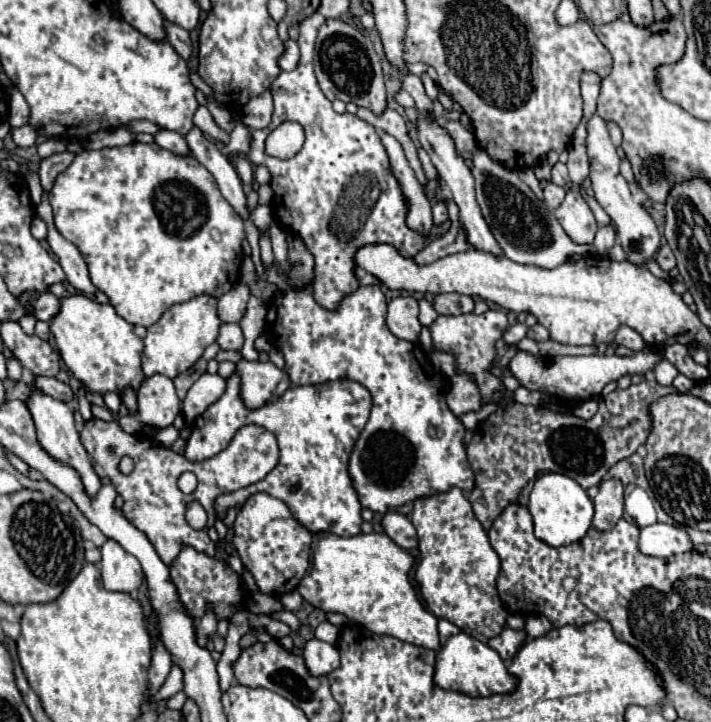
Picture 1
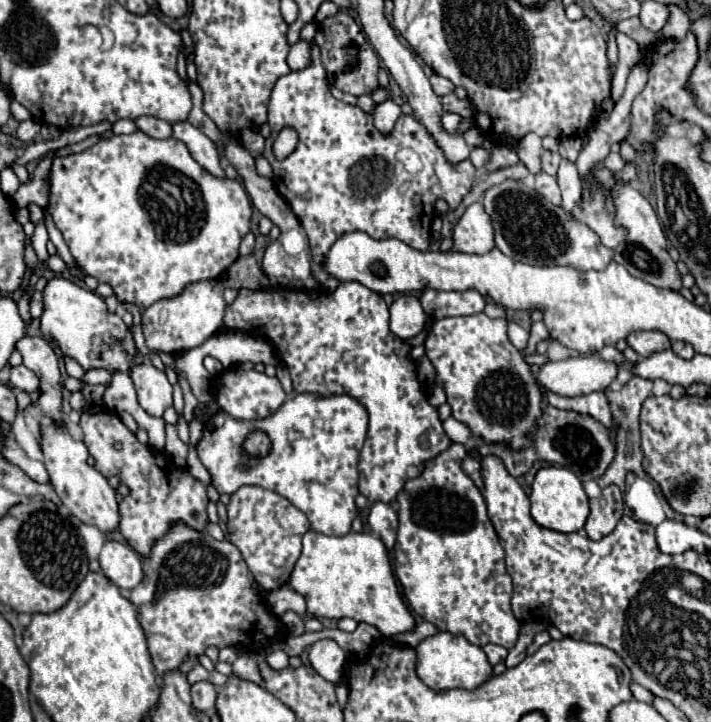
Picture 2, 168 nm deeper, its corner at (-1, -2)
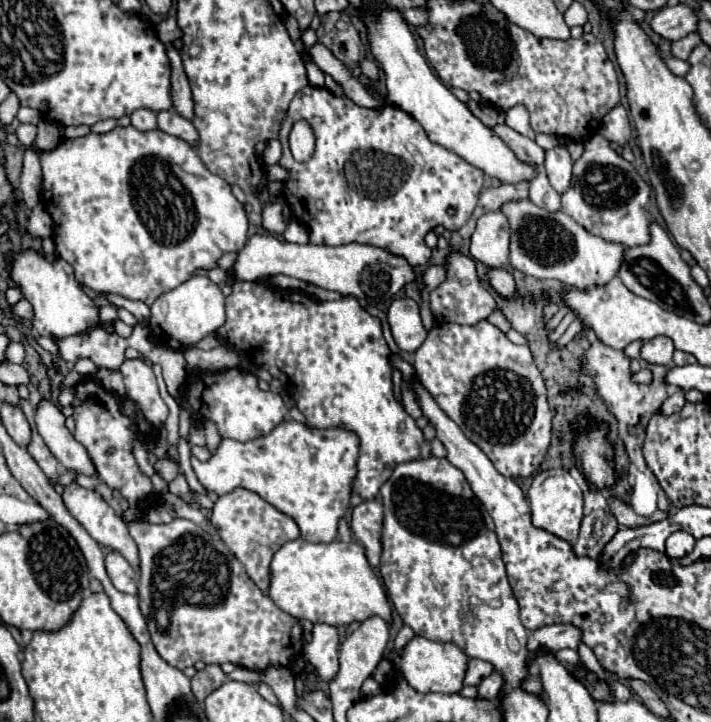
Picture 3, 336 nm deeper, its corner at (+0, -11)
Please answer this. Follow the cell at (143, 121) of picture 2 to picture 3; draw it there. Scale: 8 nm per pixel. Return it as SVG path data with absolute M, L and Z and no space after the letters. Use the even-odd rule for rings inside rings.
M144 108L136 110L136 112L130 116L130 120L132 120L132 126L134 126L134 128L138 128L140 132L150 132L150 130L158 128L156 114L154 114L154 112L150 112L150 110L144 110Z

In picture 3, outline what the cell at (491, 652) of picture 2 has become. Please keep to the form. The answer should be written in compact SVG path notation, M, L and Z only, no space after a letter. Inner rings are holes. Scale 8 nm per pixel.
M472 658L470 664L468 664L468 672L466 672L466 678L464 678L464 684L472 684L472 686L478 686L482 682L482 678L490 676L494 672L494 666L490 662L484 662L484 660L476 660Z

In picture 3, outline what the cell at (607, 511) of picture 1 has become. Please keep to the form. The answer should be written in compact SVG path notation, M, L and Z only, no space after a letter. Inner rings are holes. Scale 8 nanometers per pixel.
M594 510L584 516L580 536L572 548L578 556L598 558L602 548L614 538L614 532L618 532L616 516L610 510Z

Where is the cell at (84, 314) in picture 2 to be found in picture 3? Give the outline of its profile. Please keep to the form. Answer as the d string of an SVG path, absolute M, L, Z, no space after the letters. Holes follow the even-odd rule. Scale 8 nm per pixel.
M26 250L16 256L12 256L10 262L10 276L12 280L20 286L24 298L34 306L34 318L32 318L32 328L38 336L48 336L48 338L62 338L62 336L76 336L78 332L86 332L90 324L98 324L98 306L94 300L82 290L82 286L76 282L72 266L64 262L62 258L58 260L46 260L44 256Z

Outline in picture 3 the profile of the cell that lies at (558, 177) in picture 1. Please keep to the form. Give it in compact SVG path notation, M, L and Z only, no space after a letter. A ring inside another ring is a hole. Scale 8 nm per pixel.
M506 124L494 126L494 134L518 156L518 160L522 160L524 164L534 164L534 166L544 166L544 150L530 138L518 134L516 130L512 130Z

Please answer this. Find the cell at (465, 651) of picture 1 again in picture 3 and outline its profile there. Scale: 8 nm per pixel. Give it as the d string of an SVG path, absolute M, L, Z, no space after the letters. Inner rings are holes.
M416 636L412 642L408 642L404 646L404 654L400 654L400 658L396 660L396 664L400 666L402 676L408 680L408 684L416 692L422 692L422 694L460 692L464 686L468 662L470 662L470 658L456 644L440 644L440 642L432 642L428 638L422 638L422 636Z

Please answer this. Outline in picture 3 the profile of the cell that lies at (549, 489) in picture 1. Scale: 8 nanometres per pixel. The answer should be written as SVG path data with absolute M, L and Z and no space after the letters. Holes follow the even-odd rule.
M564 468L540 472L532 480L532 486L528 490L528 498L530 498L534 526L574 544L574 540L578 538L578 532L580 532L584 502L582 502L582 490L576 484L576 480L570 476L570 472Z

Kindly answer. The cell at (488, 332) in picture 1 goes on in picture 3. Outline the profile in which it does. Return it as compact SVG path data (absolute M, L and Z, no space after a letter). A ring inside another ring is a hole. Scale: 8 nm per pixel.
M482 320L474 326L438 324L428 332L426 342L414 352L414 370L420 384L432 394L436 404L450 416L468 440L472 440L508 478L532 476L550 446L550 408L546 404L546 386L532 360L528 346L512 344L502 330Z

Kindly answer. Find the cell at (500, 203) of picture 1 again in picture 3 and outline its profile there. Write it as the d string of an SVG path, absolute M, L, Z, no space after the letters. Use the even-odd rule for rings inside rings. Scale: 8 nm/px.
M510 200L502 204L500 212L510 224L510 256L508 264L526 276L534 278L554 278L566 286L588 288L596 284L610 282L620 268L624 246L610 244L580 224L576 224L564 212L548 212L538 208L530 200Z

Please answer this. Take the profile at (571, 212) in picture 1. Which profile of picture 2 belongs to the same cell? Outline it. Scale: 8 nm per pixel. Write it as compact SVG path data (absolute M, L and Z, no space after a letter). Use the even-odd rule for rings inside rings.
M561 159L559 171L557 171L557 181L559 181L559 189L563 193L563 209L571 215L573 209L577 209L577 203L581 199L581 179L579 179L575 163Z

